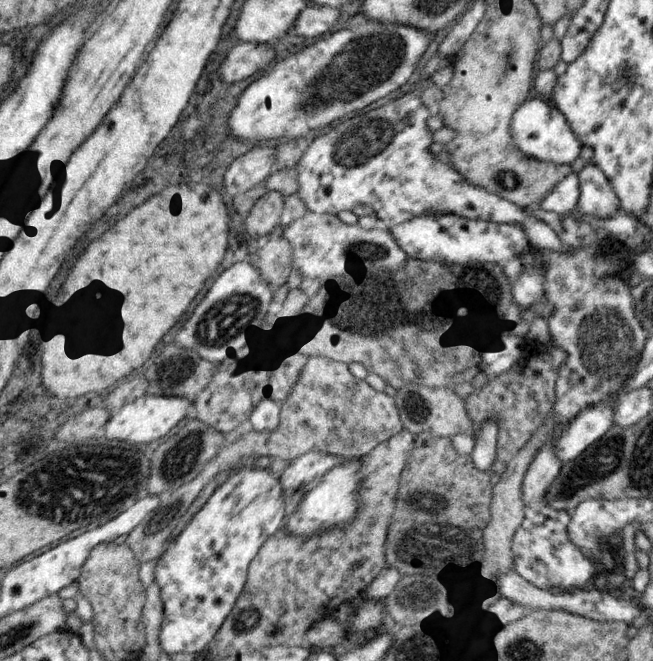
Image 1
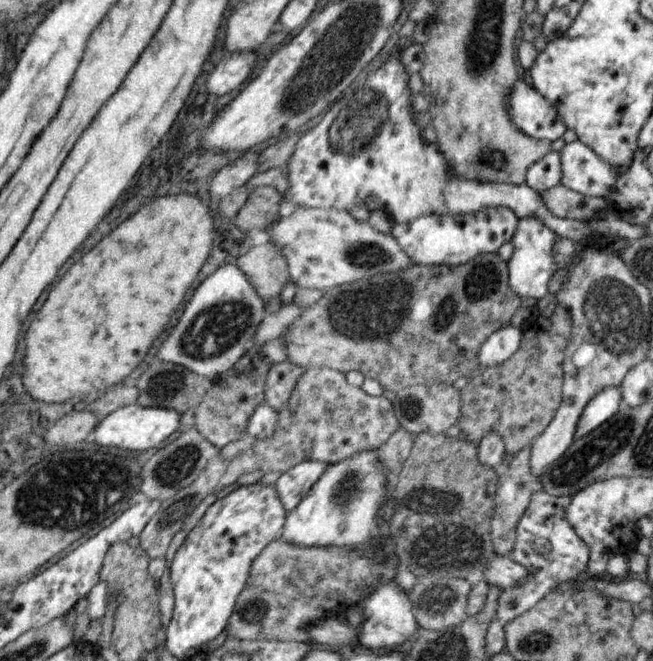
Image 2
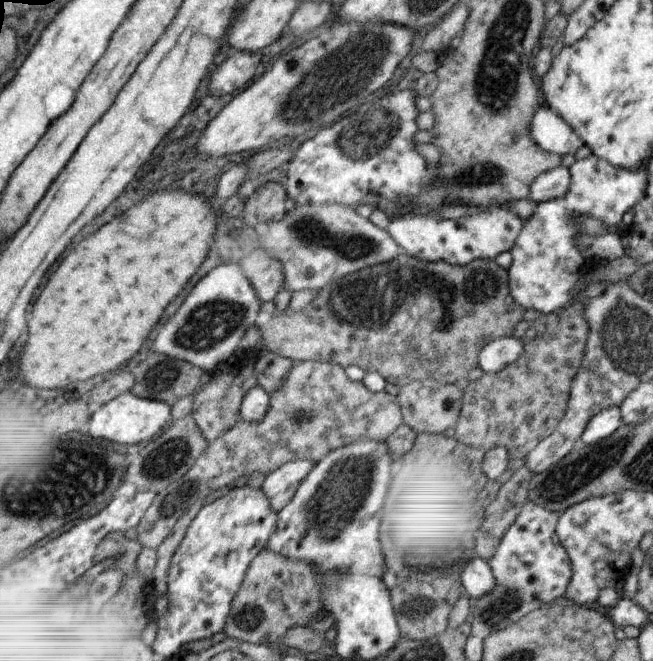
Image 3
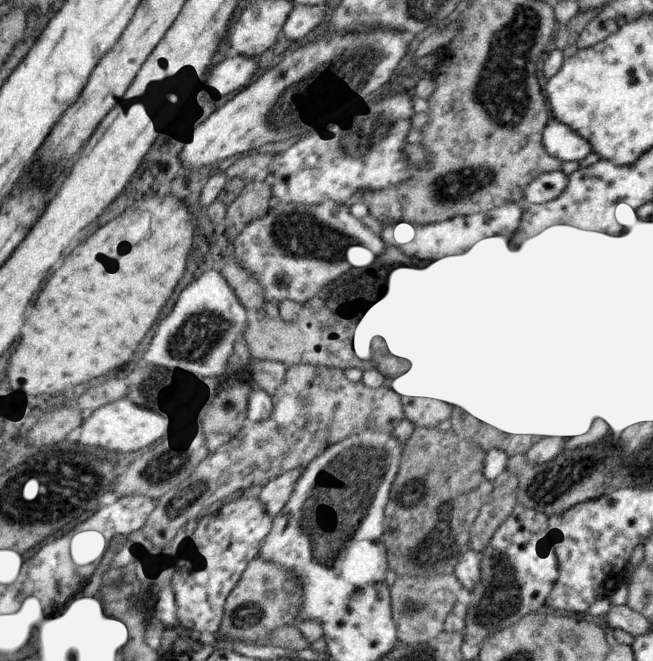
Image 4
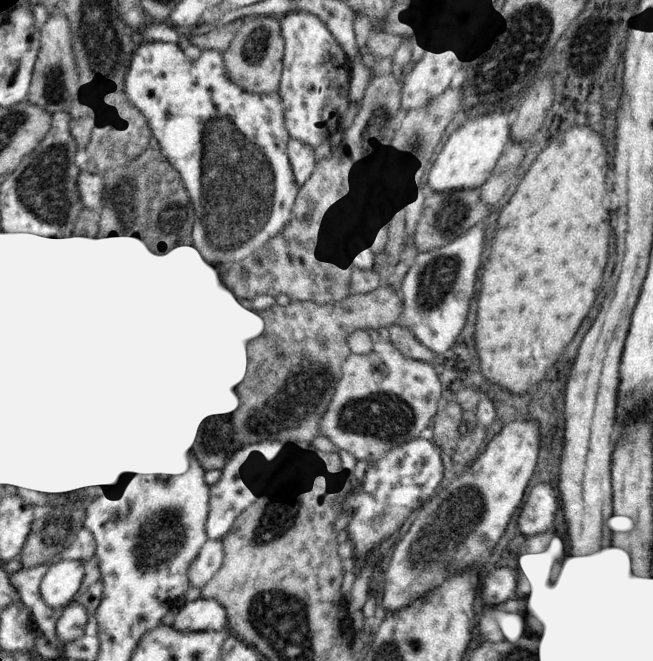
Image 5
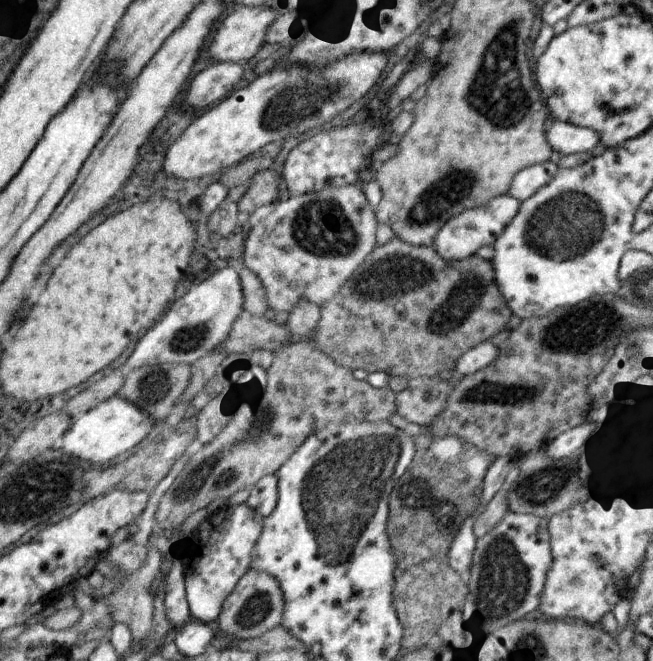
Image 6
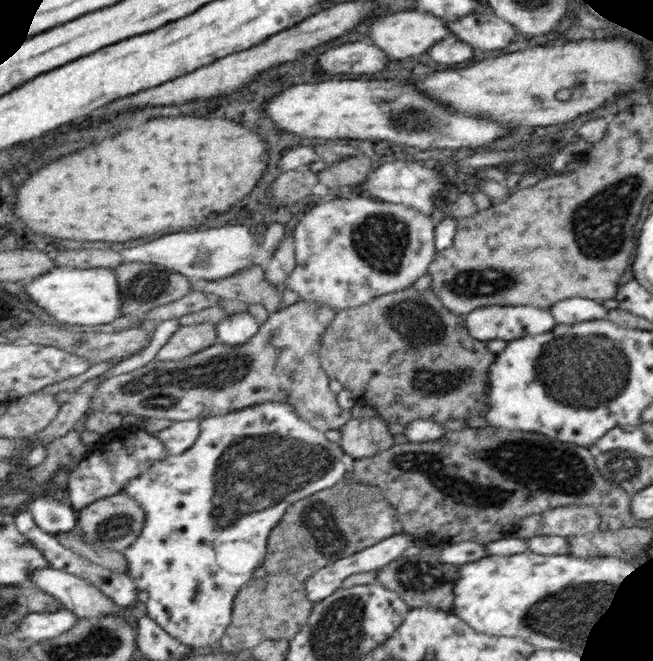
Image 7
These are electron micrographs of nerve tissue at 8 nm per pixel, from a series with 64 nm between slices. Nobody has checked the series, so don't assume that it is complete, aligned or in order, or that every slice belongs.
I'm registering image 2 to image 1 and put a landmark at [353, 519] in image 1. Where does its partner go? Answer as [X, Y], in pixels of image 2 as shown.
[361, 523]

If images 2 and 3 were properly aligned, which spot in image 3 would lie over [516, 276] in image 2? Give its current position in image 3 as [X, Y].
[523, 285]

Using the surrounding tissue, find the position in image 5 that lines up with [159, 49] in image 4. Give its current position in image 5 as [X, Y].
[610, 506]

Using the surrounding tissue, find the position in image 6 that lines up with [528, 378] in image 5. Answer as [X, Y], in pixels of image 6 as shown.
[160, 206]

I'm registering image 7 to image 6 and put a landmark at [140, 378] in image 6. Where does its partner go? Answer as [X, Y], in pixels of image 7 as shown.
[144, 270]

